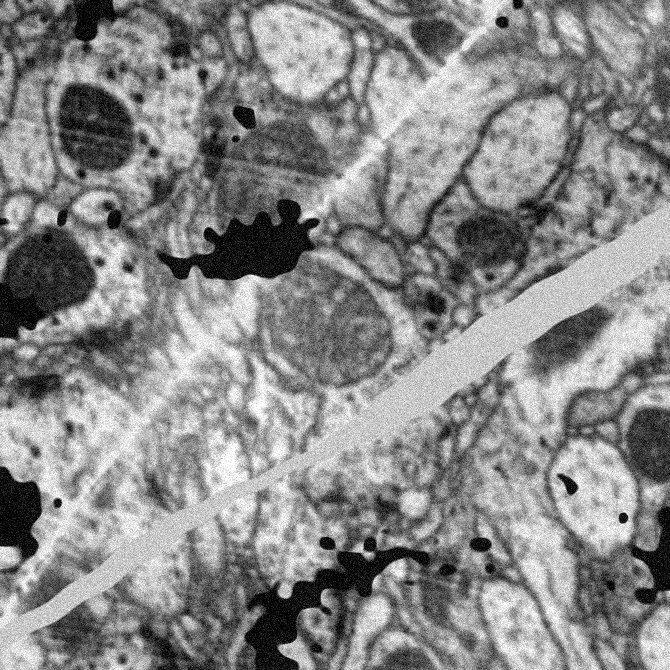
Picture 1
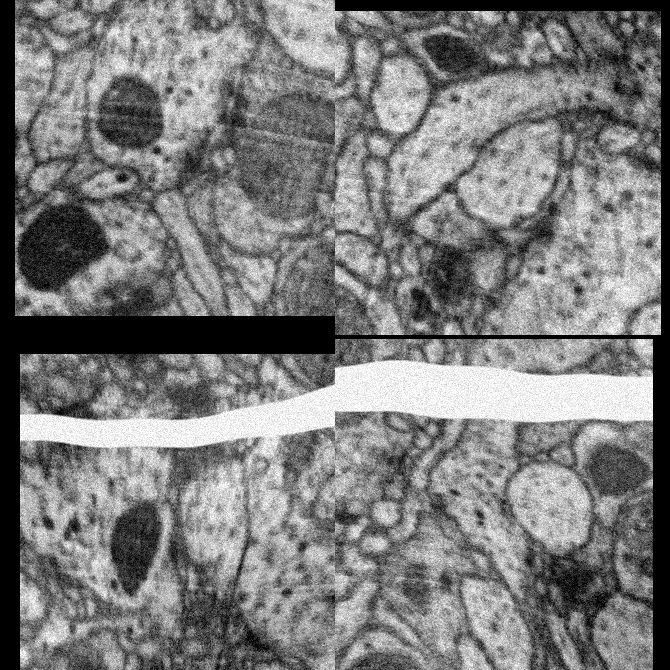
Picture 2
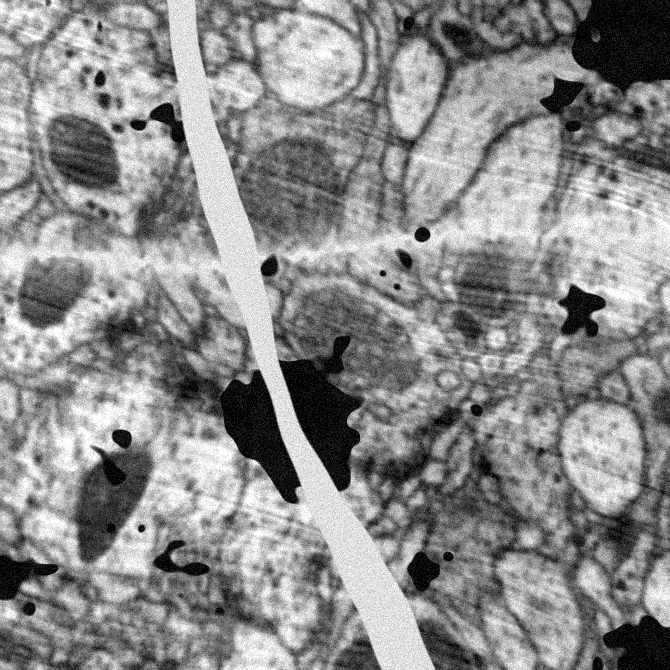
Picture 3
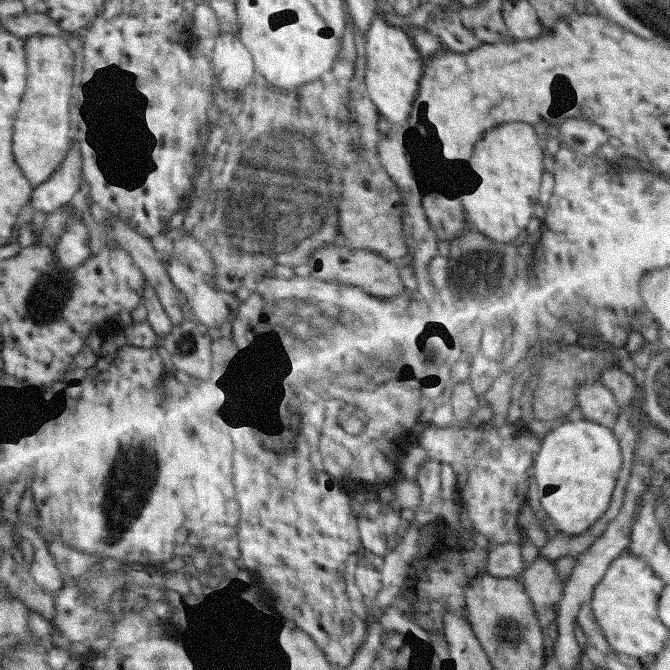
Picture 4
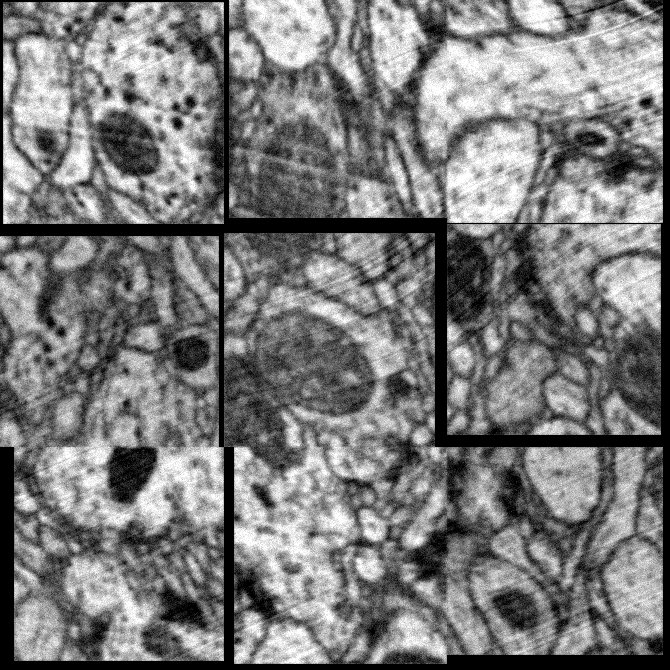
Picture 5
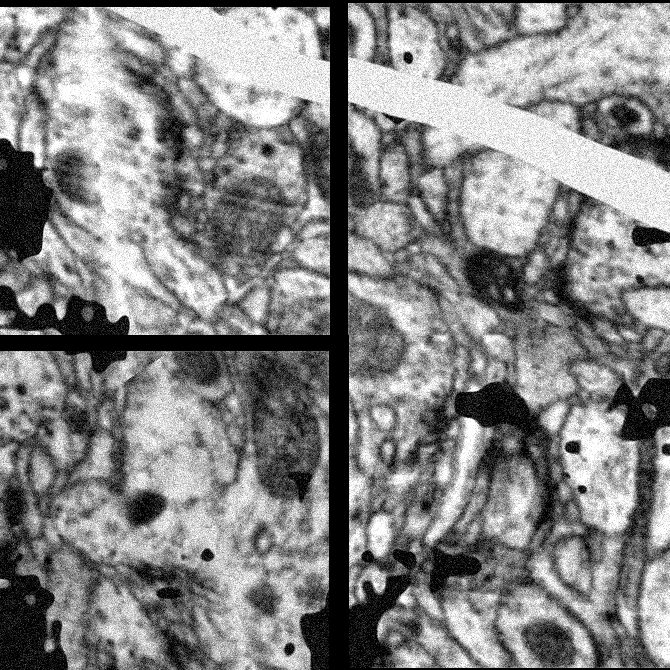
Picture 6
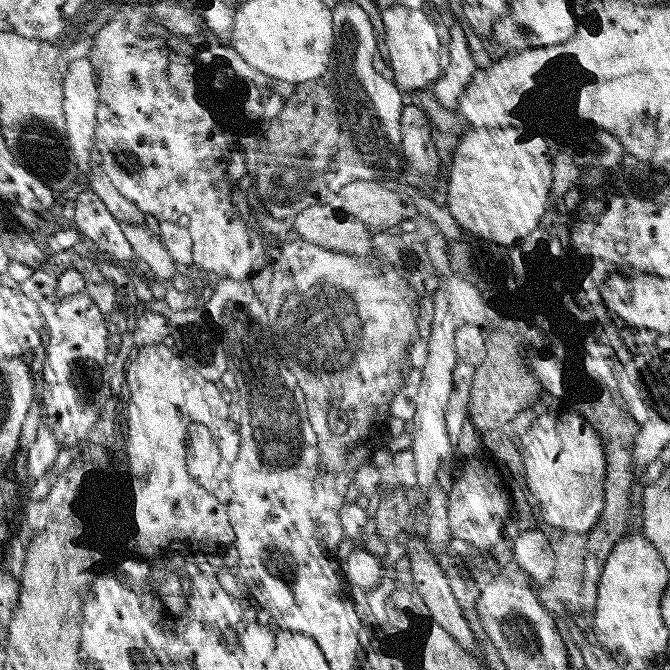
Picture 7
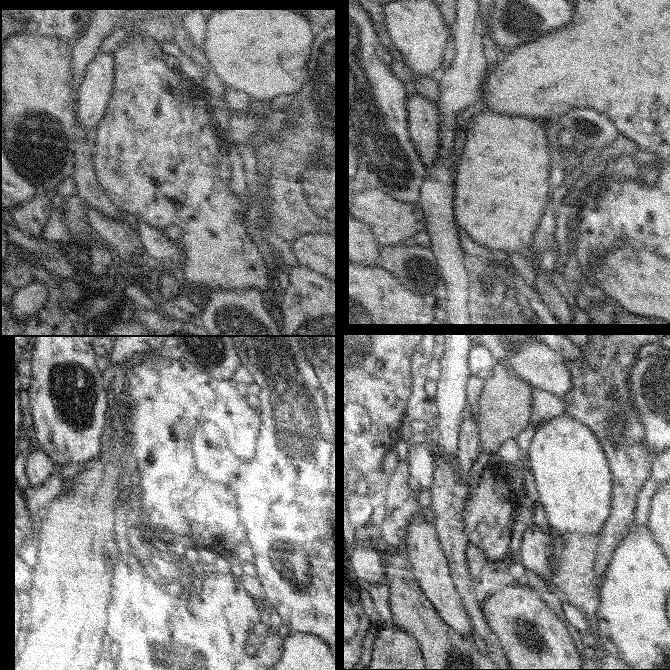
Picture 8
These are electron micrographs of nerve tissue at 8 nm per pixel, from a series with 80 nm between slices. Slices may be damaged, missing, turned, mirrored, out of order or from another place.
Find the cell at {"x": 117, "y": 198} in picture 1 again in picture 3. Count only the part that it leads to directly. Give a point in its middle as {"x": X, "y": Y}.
{"x": 53, "y": 236}

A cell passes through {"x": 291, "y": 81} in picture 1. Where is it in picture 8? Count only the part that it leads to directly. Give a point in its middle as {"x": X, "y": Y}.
{"x": 262, "y": 49}

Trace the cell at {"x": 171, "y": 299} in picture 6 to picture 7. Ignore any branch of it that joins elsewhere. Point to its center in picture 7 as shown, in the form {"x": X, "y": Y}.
{"x": 177, "y": 240}

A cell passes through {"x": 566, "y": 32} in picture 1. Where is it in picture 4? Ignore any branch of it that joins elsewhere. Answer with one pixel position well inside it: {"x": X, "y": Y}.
{"x": 520, "y": 17}

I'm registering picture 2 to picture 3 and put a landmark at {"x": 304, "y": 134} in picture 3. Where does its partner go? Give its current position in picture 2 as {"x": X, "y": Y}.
{"x": 309, "y": 92}

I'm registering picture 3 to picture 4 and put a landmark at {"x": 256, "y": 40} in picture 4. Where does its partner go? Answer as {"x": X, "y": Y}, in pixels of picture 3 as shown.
{"x": 266, "y": 64}

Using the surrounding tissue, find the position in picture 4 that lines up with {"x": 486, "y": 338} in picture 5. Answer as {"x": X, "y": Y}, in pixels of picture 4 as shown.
{"x": 520, "y": 327}

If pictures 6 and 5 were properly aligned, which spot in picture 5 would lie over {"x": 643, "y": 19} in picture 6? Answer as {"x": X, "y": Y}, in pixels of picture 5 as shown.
{"x": 617, "y": 50}

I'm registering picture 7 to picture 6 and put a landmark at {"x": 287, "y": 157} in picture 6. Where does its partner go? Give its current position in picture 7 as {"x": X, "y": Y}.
{"x": 327, "y": 114}

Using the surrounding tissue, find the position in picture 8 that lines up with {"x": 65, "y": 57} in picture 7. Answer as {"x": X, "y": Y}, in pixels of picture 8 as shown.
{"x": 82, "y": 61}

